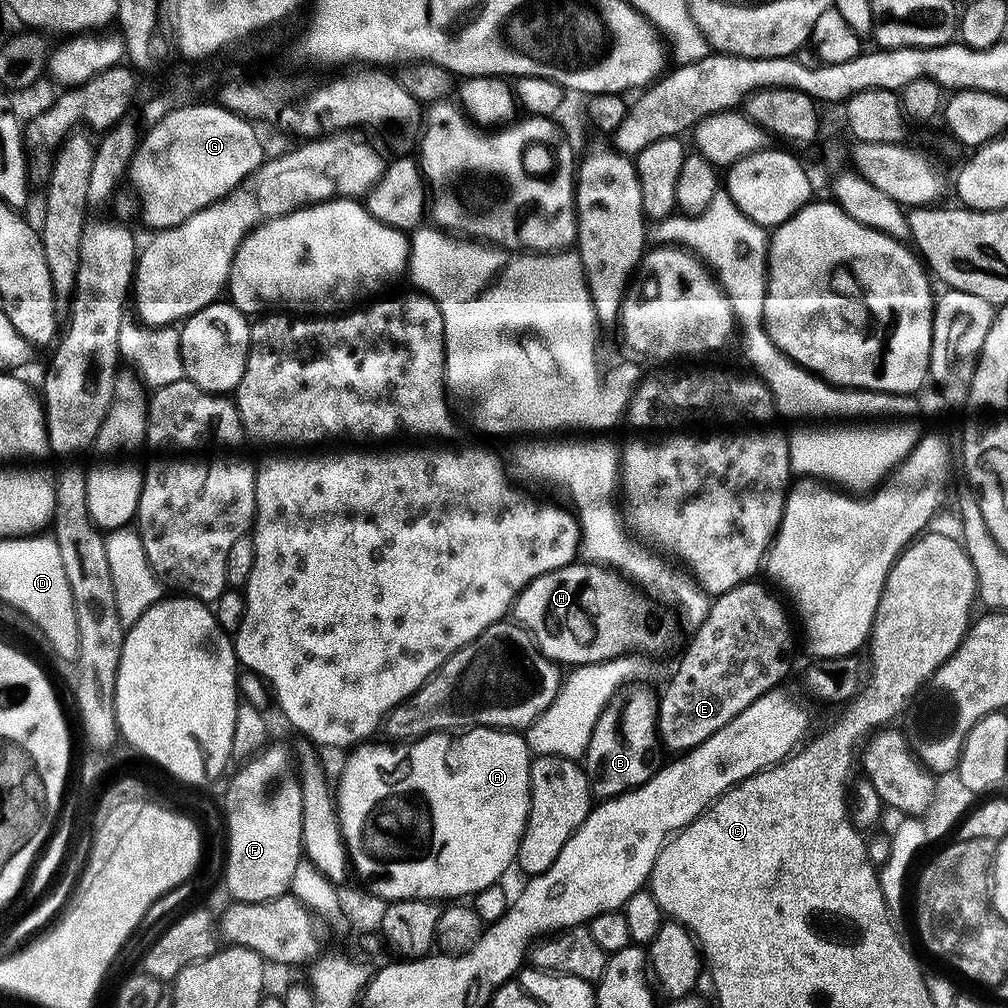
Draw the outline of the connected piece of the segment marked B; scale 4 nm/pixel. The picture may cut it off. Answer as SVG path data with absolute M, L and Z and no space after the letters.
M638 682L628 685L611 700L600 725L594 730L587 754L582 757L582 767L597 801L613 800L646 786L658 771L656 748L658 752L660 702L657 693L647 692L641 686Z

